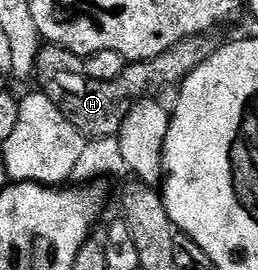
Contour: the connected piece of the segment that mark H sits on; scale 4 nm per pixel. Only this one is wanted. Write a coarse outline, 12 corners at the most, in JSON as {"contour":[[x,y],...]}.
{"contour":[[190,35],[91,79],[44,45],[39,90],[89,140],[116,137],[133,105],[175,88],[221,46]]}

